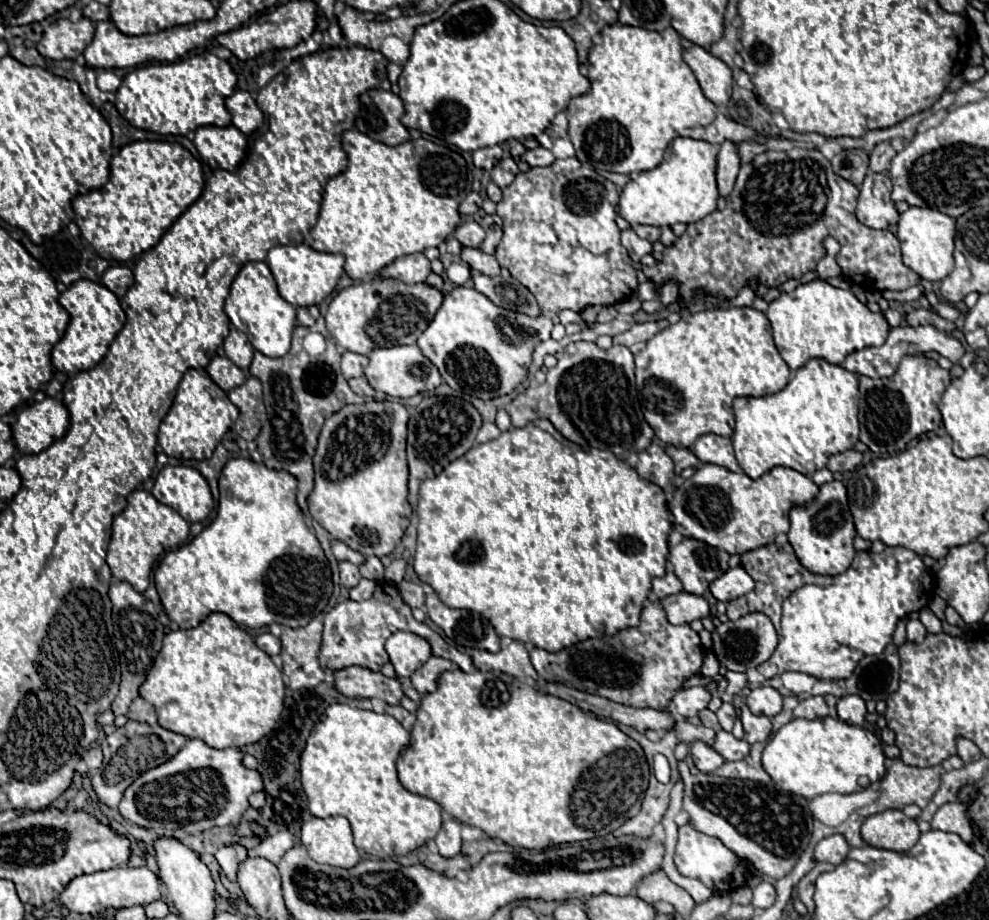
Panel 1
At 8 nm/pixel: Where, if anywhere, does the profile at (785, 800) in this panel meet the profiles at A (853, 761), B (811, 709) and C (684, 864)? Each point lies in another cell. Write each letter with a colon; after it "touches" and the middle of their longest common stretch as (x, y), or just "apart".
A: touches (789, 791)
B: apart
C: touches (721, 842)

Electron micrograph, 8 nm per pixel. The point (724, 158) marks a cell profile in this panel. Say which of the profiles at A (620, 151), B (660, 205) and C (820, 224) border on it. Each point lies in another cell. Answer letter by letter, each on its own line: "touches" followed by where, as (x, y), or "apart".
A: touches (728, 139)
B: touches (716, 170)
C: touches (735, 181)

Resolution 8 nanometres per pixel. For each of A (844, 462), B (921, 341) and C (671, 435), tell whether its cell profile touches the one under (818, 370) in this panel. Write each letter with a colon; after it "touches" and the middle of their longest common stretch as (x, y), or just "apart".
A: touches (837, 452)
B: touches (850, 370)
C: touches (754, 396)

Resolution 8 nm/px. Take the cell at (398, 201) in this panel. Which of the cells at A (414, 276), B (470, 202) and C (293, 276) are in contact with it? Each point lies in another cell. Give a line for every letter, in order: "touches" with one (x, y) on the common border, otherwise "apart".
A: touches (396, 258)
B: touches (459, 205)
C: touches (327, 252)

